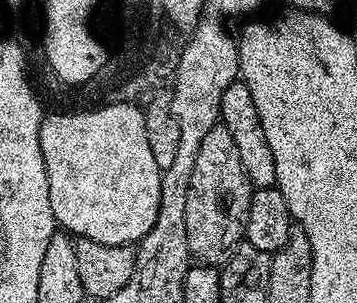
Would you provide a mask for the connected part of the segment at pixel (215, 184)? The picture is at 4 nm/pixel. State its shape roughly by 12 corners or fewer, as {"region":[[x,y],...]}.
{"region":[[209,129],[183,199],[187,250],[223,265],[252,190],[229,129]]}

